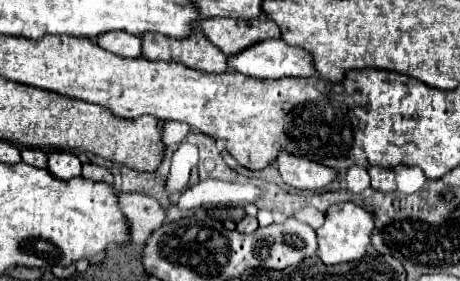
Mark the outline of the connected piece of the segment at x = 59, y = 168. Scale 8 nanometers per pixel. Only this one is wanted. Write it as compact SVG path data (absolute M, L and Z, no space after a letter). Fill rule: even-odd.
M52 152L48 156L48 170L60 180L70 180L80 176L82 162L72 152Z

